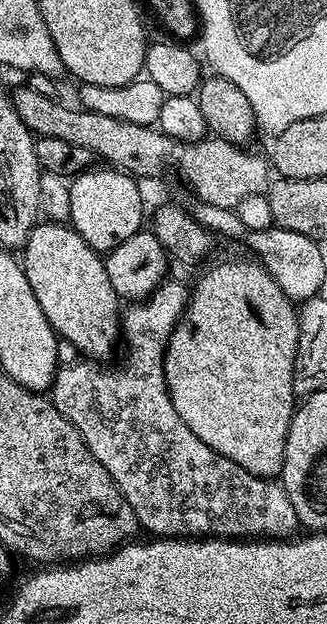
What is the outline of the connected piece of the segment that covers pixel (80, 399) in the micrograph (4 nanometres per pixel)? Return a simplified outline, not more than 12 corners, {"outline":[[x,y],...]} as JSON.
{"outline":[[188,286],[121,311],[127,354],[48,397],[159,538],[286,540],[277,481],[176,416],[162,361]]}

